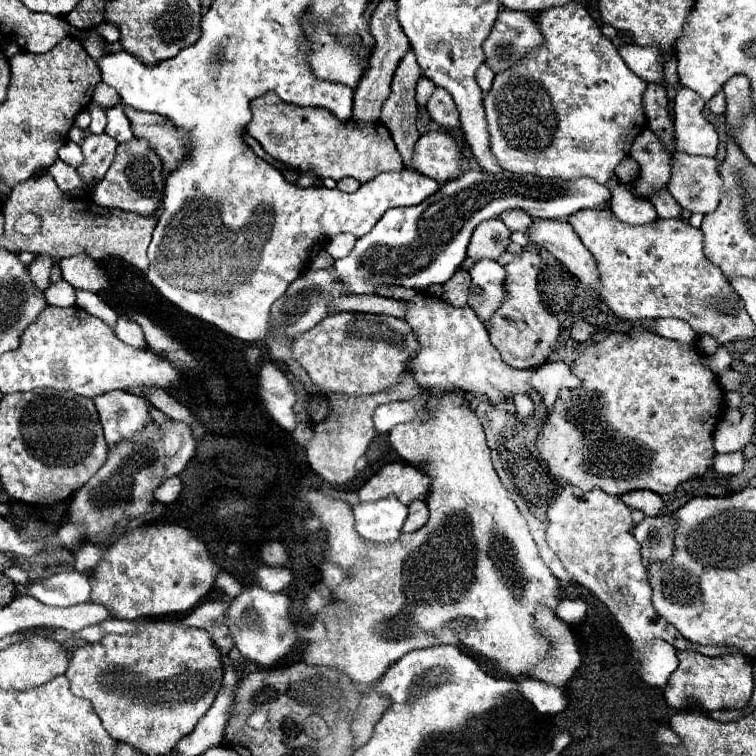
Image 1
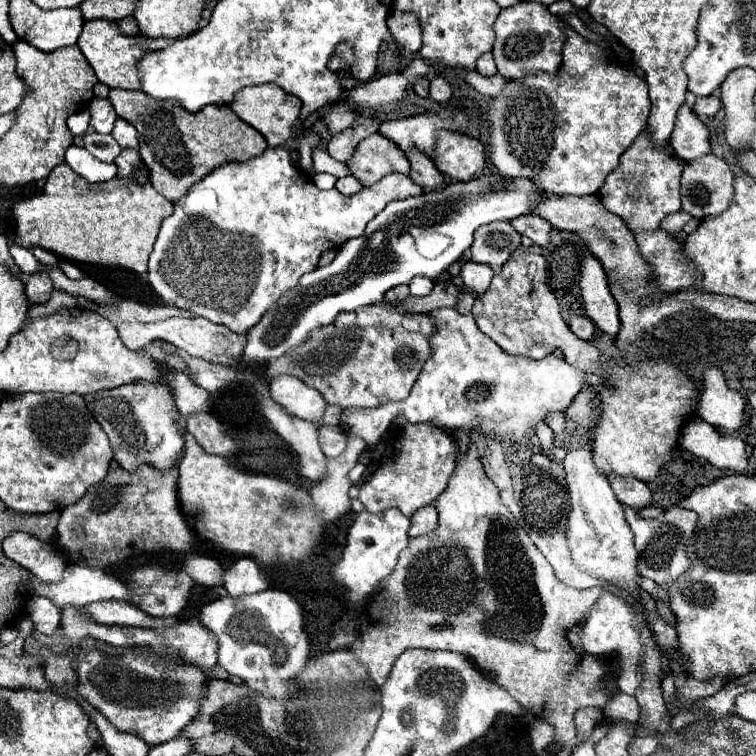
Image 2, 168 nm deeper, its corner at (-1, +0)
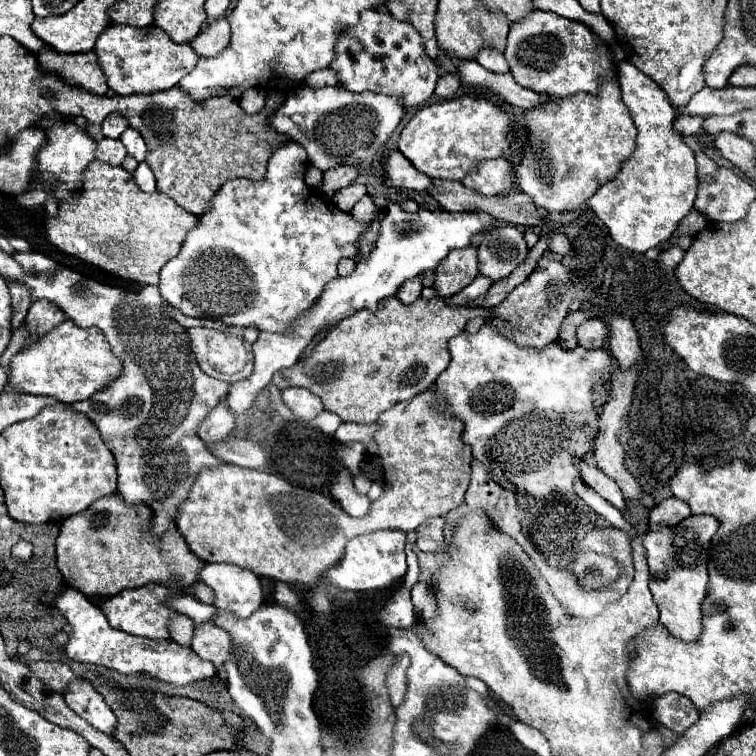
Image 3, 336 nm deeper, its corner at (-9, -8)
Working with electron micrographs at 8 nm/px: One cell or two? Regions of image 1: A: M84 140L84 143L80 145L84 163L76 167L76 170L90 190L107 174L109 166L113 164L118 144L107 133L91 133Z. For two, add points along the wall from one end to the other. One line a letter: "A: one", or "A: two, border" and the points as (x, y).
A: one

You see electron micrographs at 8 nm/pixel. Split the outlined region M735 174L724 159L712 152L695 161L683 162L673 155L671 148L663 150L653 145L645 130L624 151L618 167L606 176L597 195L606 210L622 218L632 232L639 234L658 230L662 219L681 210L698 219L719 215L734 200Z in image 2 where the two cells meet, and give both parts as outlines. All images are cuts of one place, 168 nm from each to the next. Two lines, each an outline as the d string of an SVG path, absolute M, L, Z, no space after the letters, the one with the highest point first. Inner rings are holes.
M645 130L638 135L630 148L624 151L619 159L618 167L606 176L606 181L598 190L597 195L606 210L611 211L618 218L622 218L623 223L635 234L642 231L655 231L658 230L662 219L665 219L667 215L682 210L680 196L682 169L683 160L675 157L671 148L663 150L653 145Z
M708 153L698 157L695 161L683 162L681 175L680 196L681 207L694 218L702 219L710 215L719 215L729 207L734 200L733 182L736 171L728 163Z

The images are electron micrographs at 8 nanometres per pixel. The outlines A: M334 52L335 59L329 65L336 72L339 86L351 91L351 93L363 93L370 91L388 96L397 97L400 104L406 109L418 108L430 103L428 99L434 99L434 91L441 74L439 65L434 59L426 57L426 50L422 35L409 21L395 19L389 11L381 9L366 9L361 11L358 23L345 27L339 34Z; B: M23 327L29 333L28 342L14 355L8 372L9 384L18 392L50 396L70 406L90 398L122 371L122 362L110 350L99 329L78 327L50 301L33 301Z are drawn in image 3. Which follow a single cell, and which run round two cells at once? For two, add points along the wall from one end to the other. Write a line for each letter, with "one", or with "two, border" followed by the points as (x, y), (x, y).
A: one
B: two, border (66, 320), (57, 324), (40, 338), (28, 340)

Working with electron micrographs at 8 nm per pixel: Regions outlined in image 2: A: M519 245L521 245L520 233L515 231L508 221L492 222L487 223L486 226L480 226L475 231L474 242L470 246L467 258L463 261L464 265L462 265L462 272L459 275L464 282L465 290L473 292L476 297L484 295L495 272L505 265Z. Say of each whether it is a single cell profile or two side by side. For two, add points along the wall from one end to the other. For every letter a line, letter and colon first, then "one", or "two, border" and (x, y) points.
A: two, border (466, 258), (482, 262), (495, 271)

